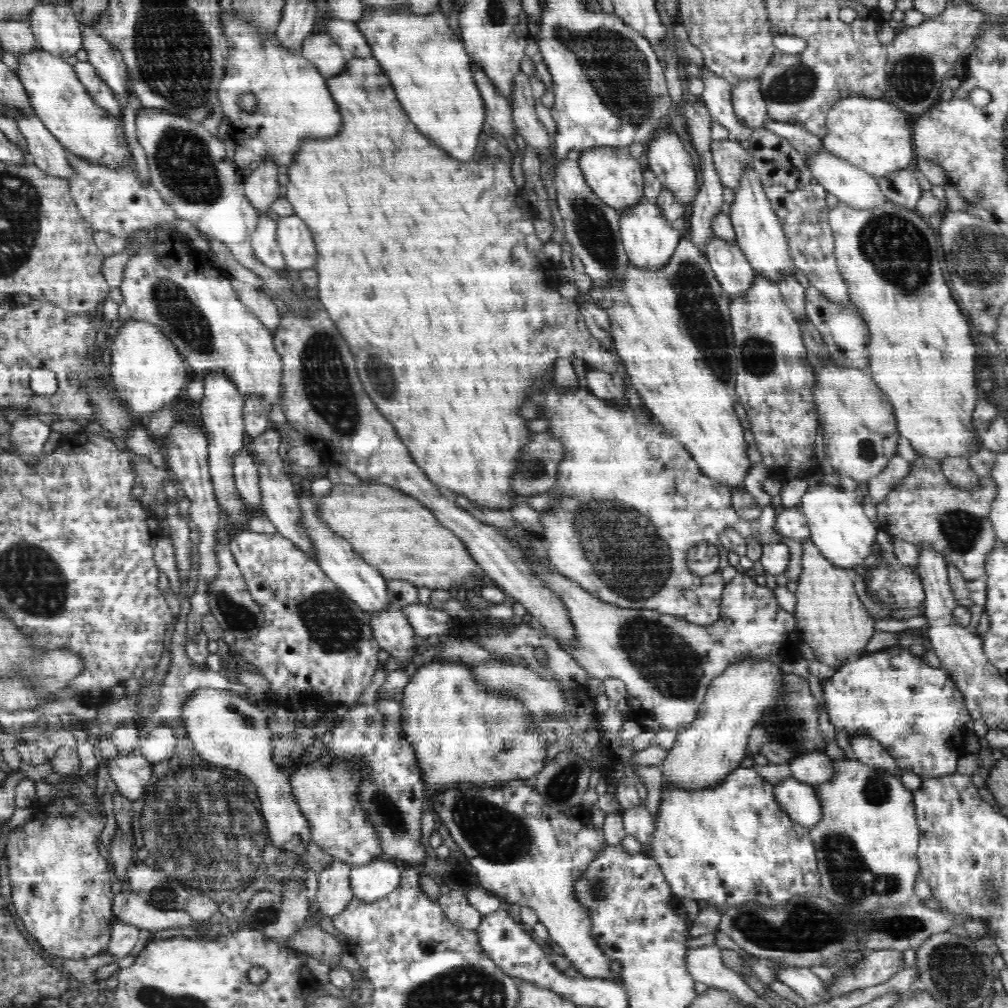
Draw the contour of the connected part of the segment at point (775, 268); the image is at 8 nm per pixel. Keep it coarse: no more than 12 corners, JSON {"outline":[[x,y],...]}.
{"outline":[[742,174],[728,216],[755,273],[796,268],[759,175]]}

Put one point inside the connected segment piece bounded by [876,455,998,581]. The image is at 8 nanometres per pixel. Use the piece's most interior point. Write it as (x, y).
(924, 507)

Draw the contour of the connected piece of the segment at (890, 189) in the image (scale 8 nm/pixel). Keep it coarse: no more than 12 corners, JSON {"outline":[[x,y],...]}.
{"outline":[[912,169],[877,178],[891,203],[915,210],[923,193]]}

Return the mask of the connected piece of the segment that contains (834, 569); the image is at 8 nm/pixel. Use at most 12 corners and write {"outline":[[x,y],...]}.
{"outline":[[802,541],[794,619],[816,660],[866,651],[853,574]]}

